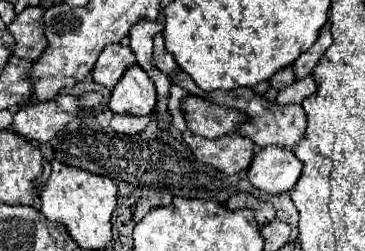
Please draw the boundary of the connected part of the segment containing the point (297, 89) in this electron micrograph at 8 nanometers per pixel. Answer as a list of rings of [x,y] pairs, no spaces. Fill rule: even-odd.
[[[312,75],[300,79],[300,81],[294,81],[290,87],[286,87],[284,91],[278,93],[276,97],[276,103],[278,105],[300,105],[306,97],[310,97],[312,93],[316,91],[316,85],[314,85],[314,79]]]

